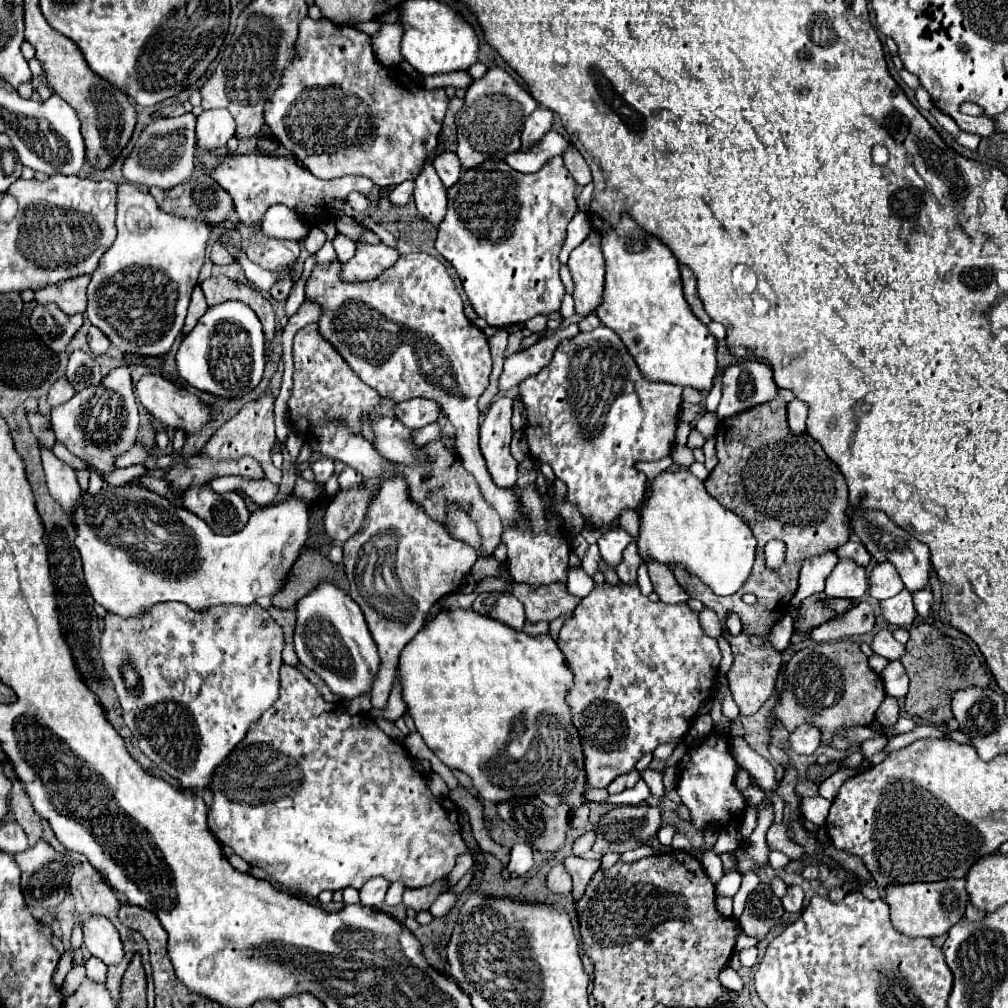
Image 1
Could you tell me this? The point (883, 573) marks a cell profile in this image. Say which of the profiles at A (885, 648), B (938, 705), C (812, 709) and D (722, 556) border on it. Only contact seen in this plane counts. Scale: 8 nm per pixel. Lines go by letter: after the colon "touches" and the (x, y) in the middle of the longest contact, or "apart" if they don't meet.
A: apart
B: apart
C: apart
D: apart

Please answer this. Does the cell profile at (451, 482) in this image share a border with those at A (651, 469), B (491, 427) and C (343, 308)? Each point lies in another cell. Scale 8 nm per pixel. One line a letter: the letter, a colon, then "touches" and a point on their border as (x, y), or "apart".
A: apart
B: apart
C: touches (477, 484)

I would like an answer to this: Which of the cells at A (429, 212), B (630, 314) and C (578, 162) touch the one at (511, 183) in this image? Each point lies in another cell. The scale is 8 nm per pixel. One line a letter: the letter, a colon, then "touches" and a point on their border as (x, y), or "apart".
A: touches (446, 208)
B: apart
C: touches (567, 170)

